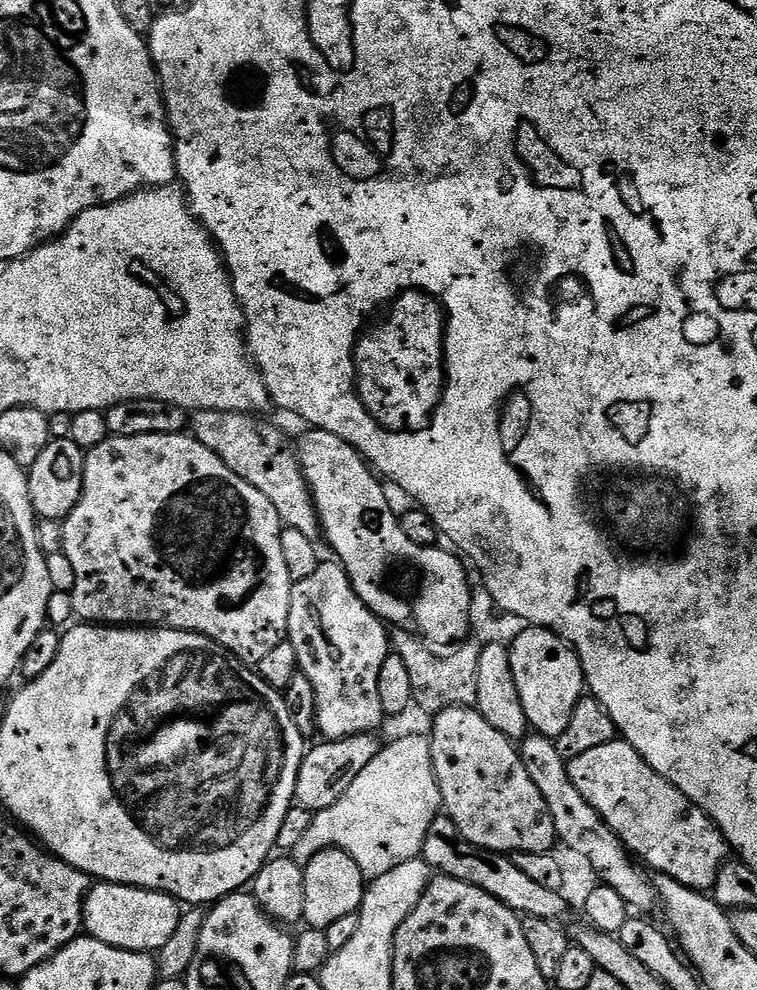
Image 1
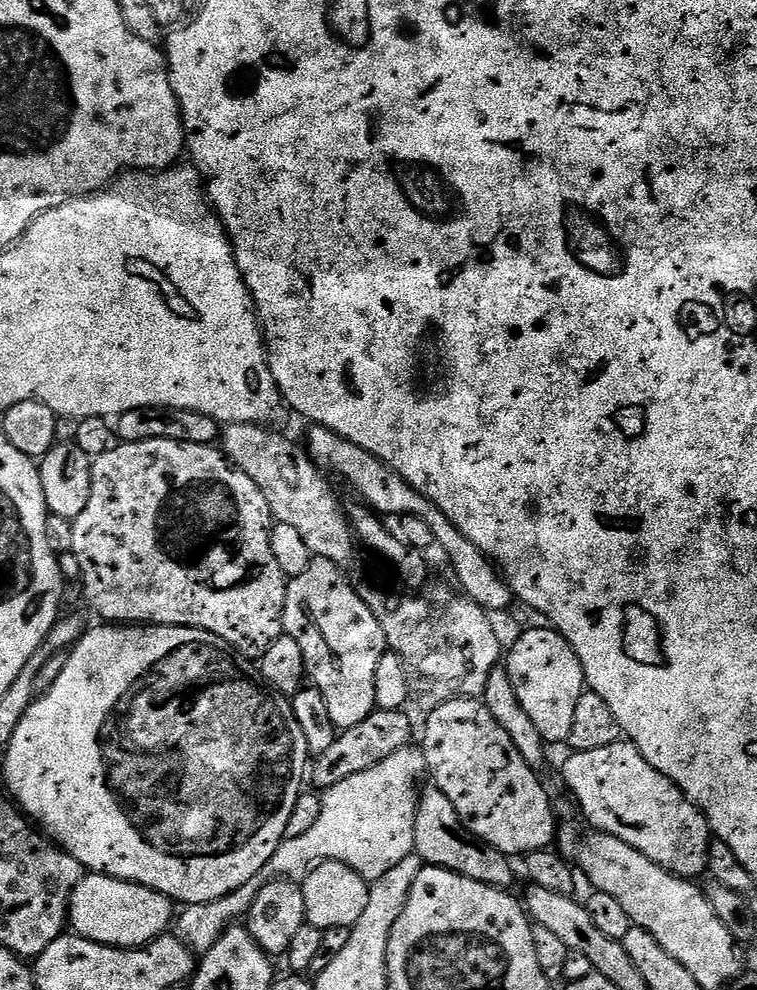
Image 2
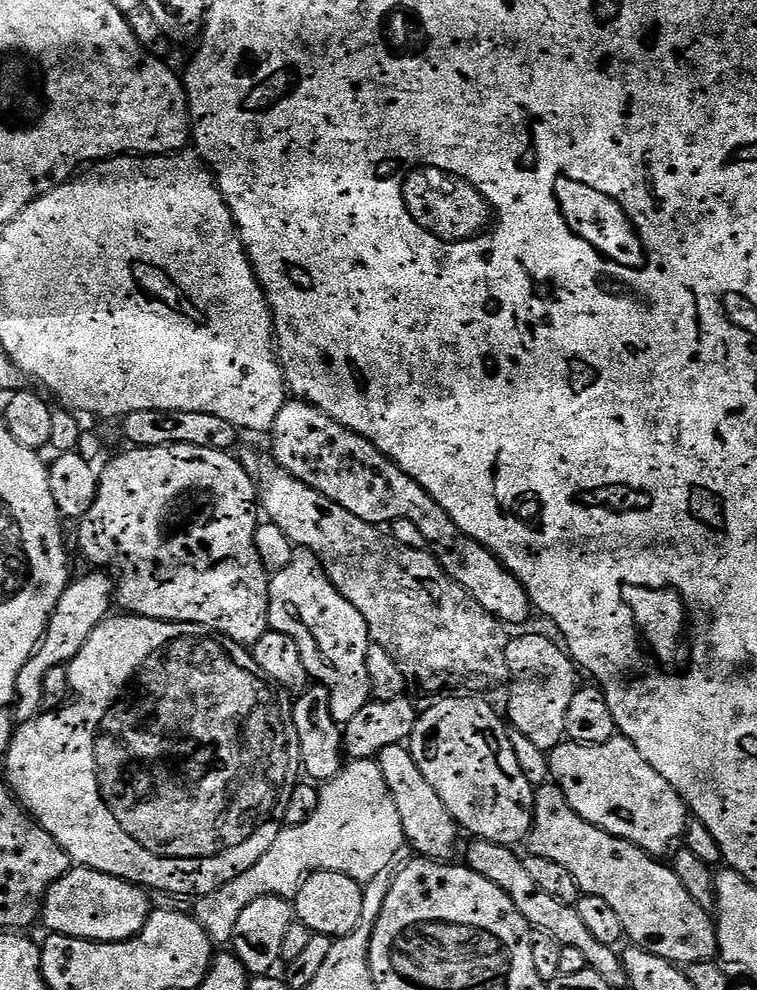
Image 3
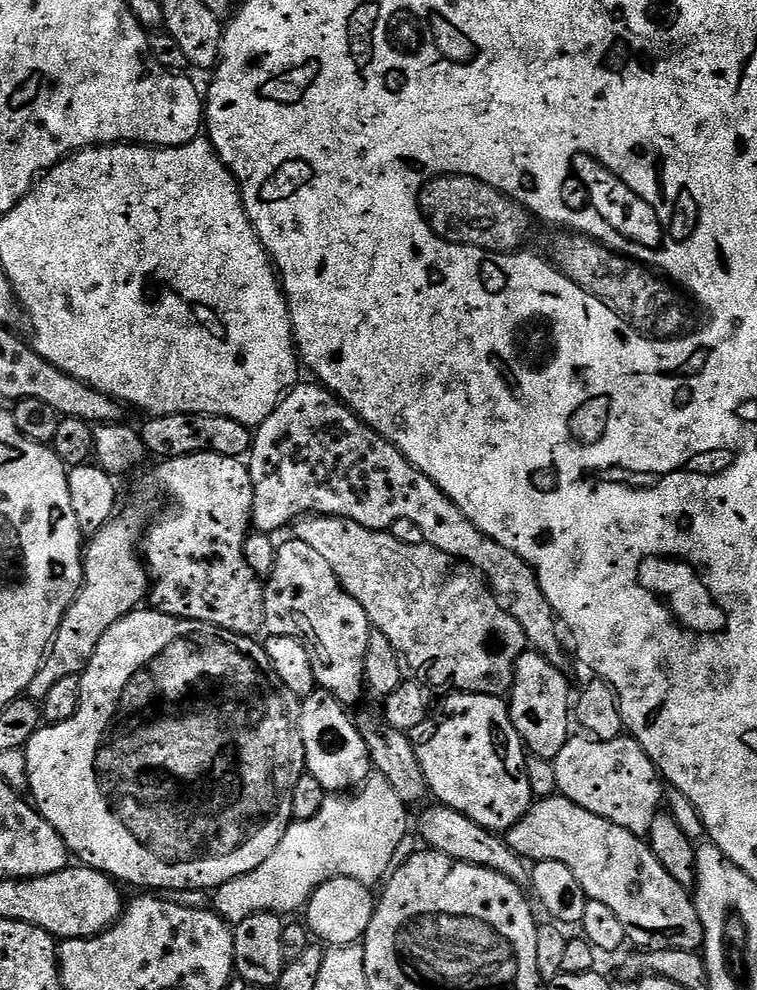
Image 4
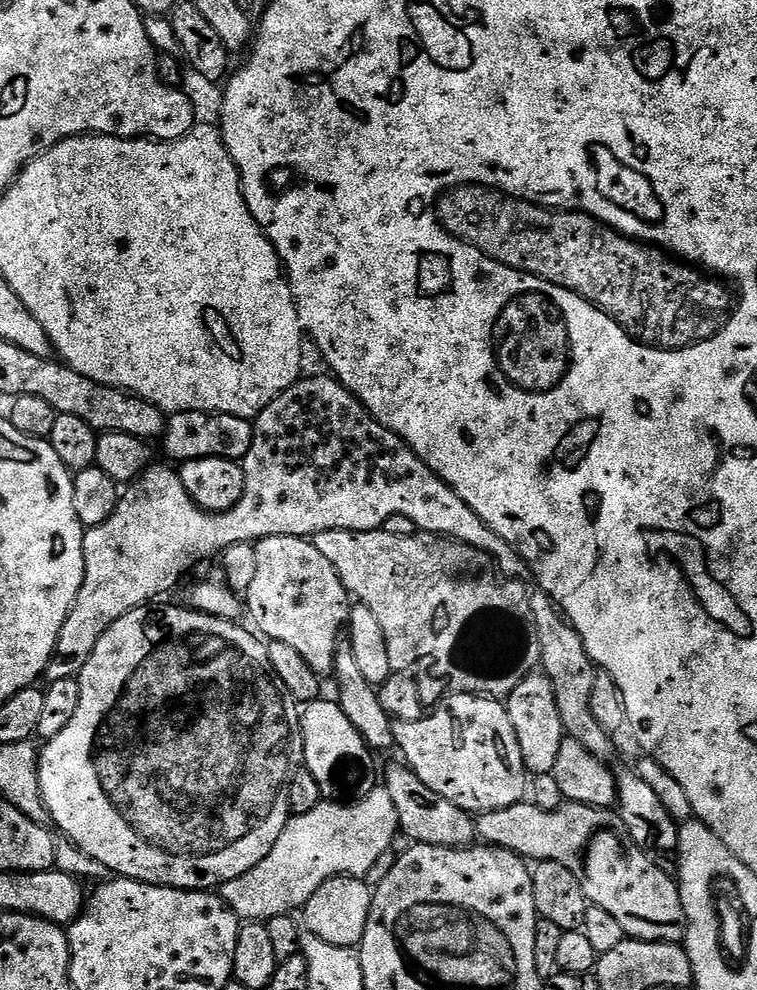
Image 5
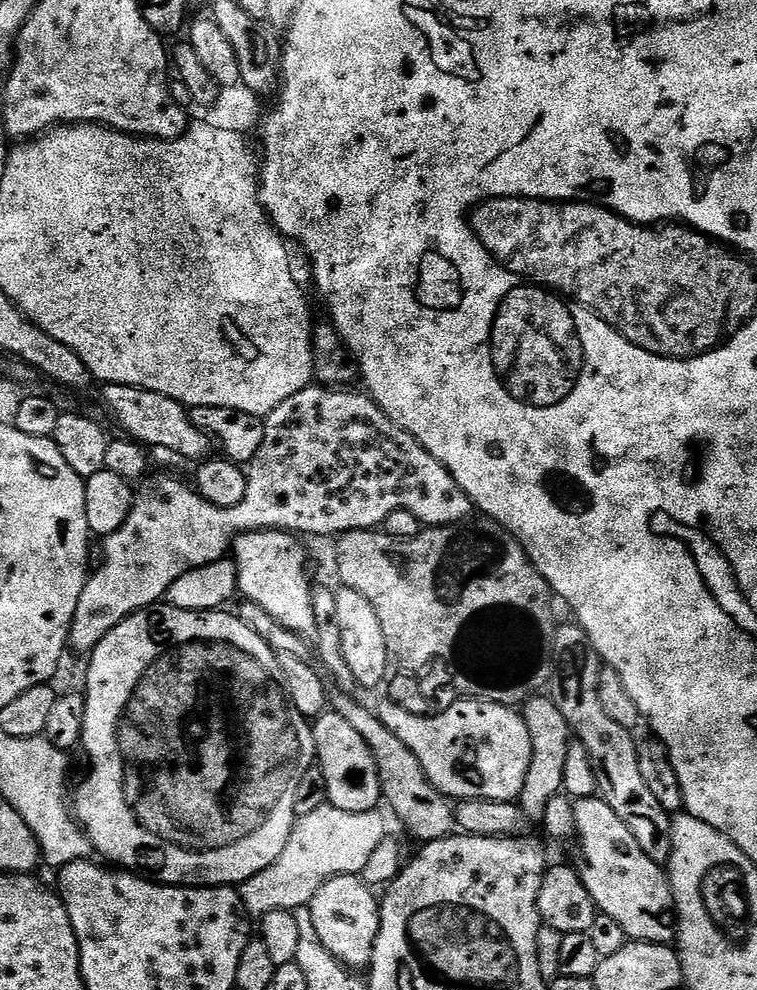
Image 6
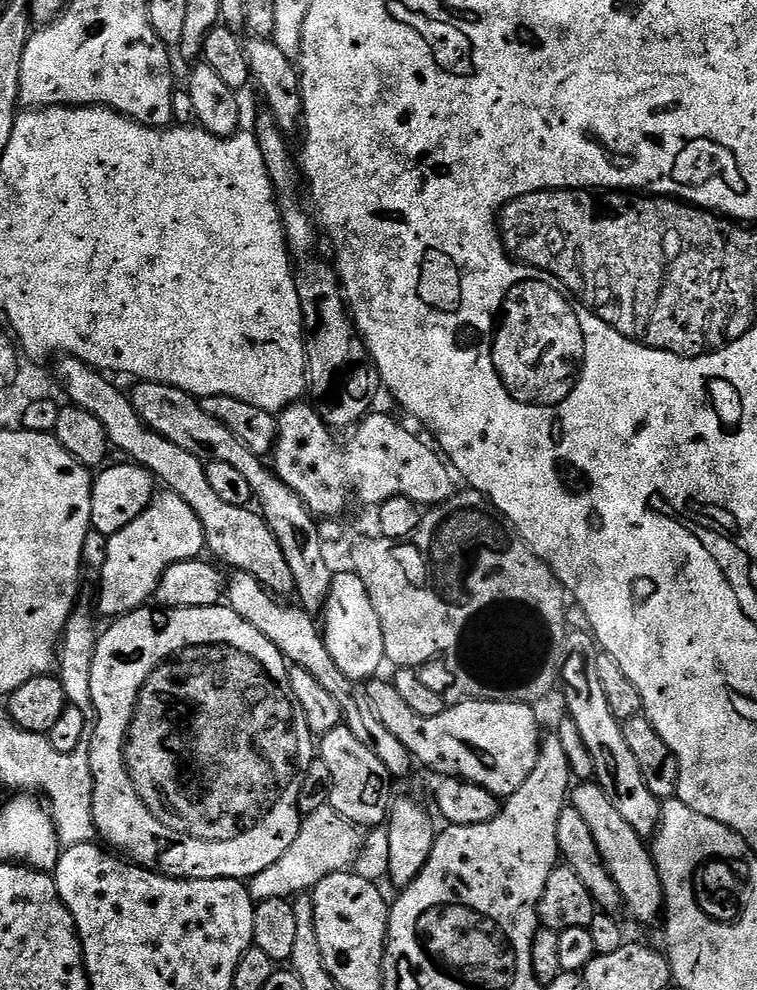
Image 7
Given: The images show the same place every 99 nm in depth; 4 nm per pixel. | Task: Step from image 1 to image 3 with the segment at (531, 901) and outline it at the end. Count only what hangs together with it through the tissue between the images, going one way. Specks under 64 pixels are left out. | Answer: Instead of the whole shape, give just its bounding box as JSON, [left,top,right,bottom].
[376,744,460,862]

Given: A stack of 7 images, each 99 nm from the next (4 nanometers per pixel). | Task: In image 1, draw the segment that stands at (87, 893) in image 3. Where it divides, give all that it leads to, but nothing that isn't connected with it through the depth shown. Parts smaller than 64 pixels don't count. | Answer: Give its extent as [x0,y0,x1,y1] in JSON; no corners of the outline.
[83,882,181,954]

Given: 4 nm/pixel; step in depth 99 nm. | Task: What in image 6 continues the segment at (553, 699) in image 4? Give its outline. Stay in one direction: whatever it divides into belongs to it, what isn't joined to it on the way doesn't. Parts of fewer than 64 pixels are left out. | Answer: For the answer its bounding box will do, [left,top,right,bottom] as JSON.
[518,694,570,822]

